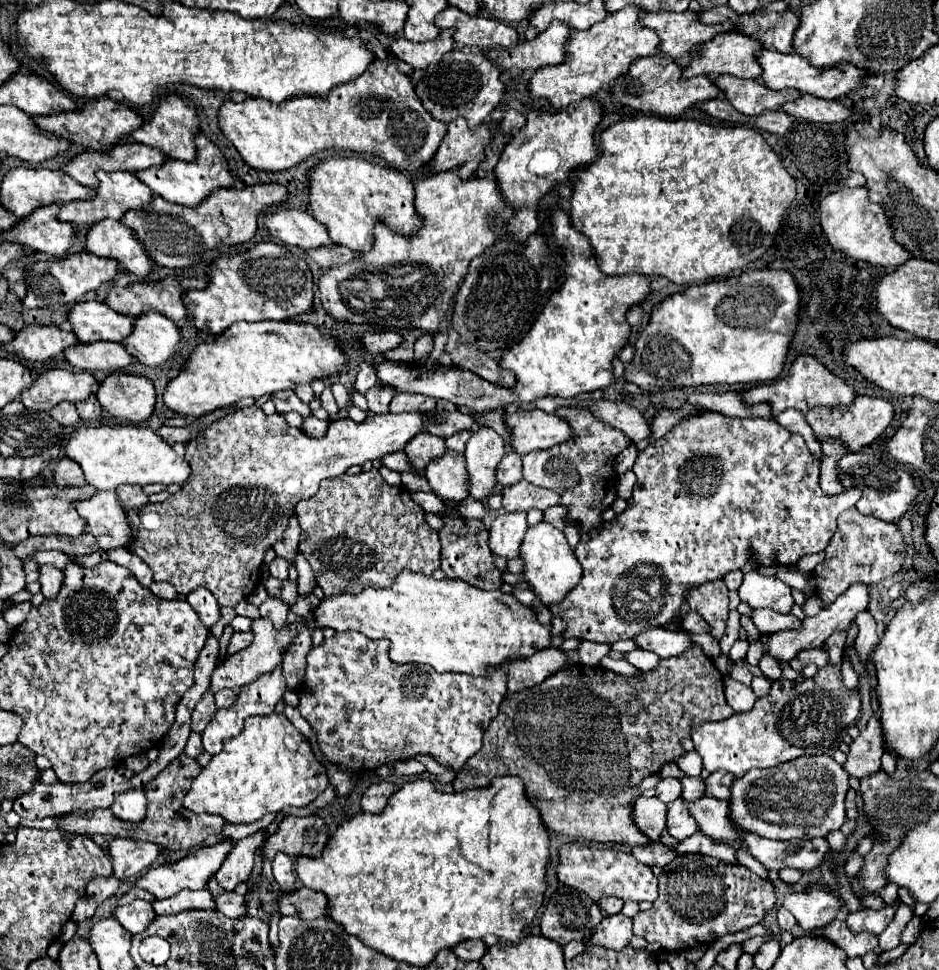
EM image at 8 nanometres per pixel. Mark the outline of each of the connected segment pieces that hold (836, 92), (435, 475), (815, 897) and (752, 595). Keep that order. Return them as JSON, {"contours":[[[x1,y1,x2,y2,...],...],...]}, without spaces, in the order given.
{"contours":[[[761,50,761,54,757,54,757,60,763,68,763,76,761,82,771,88,771,90,785,90,785,88,795,88,801,90,805,94,813,94,819,98,829,98,829,100,839,100,841,96,845,96,851,90,857,90,863,86,865,76,869,76,867,70,855,68,853,64,835,64,829,68,815,68,809,66,809,62,805,62,805,58,801,58,799,54,791,52,791,54,781,54,777,50]],[[447,450,443,458,433,460,425,468,425,478,443,500,459,504,469,498,469,490,465,490,465,458,453,450]],[[813,890,809,894,789,894,783,900,783,906,797,918,799,926,805,932,815,932,821,926,827,926,839,916,839,912,847,910,845,900,827,890]],[[747,572,739,588,741,602,747,602,751,608,769,608,781,614,789,614,795,606,791,588,779,578,761,576,759,572]]]}

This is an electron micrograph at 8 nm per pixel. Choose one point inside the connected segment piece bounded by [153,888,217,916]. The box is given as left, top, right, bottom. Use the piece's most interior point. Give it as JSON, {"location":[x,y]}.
{"location":[188,899]}

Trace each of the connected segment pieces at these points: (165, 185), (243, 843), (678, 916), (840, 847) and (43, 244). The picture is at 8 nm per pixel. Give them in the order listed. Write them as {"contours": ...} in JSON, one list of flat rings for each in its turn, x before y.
{"contours":[[[199,134,195,138,197,144,197,160,193,162,185,162,185,160,167,160,163,166,159,168,147,168,141,172,135,172,137,178,141,182,145,182,153,194,159,194,161,198,173,202,173,204,181,204,181,206,199,206,201,202,205,202,205,198,209,198,209,194,213,194,215,190,221,188,235,188,235,176,229,170,229,164,225,158,221,158,221,150,207,140,203,134]],[[257,830,255,834,239,840,233,850,229,852,229,856,225,858,223,866,219,868,219,872,215,874,217,882,231,892,237,884,247,882,251,870,253,870,253,860,255,860,255,852,261,848,261,844,267,838,267,830]],[[679,854,671,864,663,868,659,876,659,898,653,908,639,912,633,918,633,934,645,938,647,942,659,942,667,952,679,952,699,944,713,944,725,934,735,934,759,924,767,912,775,908,775,886,769,880,759,878,741,864,727,864,723,860,705,854]],[[841,830,829,832,827,840,829,840,829,844,831,844,831,850,833,850,833,852,843,852,843,850,845,850,845,846,847,846,847,838,841,834]],[[49,204,37,208,33,214,23,218,15,228,3,234,3,240,29,246,37,252,47,252,55,258,69,254,71,246,77,242,75,226,61,222,57,218,61,204]]]}

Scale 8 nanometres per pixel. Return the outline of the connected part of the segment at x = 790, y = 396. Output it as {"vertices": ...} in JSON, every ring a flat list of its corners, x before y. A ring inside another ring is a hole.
{"vertices":[[799,356,783,378,779,378,775,382,769,382,769,384,763,384,763,386,753,386,743,396,745,396,747,404,767,402,771,406,771,410,773,410,773,416,777,416,779,412,783,412,787,408,795,408,795,410,807,412,807,410,817,408,817,406,849,404,849,402,853,402,857,392,843,378,839,378,831,370,827,370,817,358,813,358,813,356]]}

